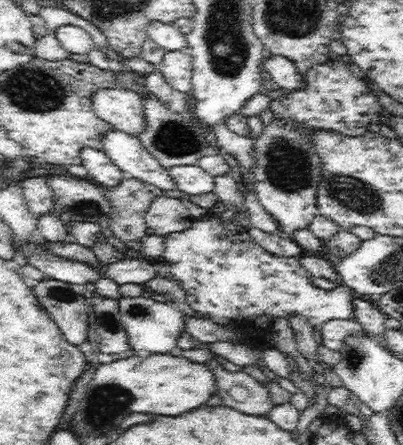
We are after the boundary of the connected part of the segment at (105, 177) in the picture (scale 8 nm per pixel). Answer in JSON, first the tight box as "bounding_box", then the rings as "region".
{"bounding_box":[80,148,126,187],"region":[[[83,148],[80,152],[80,160],[87,169],[88,179],[103,187],[117,186],[126,175],[116,164],[113,164],[103,150]]]}

